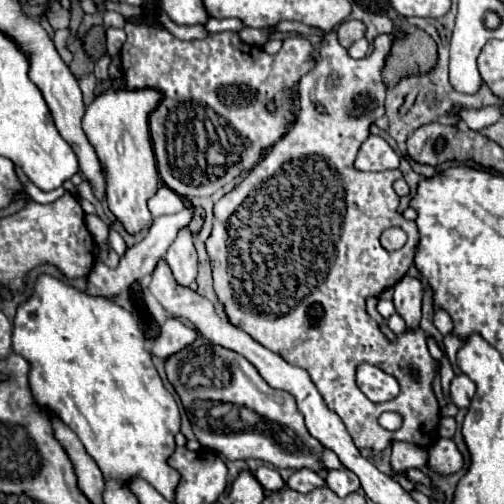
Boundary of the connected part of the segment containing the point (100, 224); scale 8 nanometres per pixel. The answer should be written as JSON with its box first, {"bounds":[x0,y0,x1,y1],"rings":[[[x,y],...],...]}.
{"bounds":[85,214,108,244],"rings":[[[86,214],[85,222],[97,244],[108,240],[108,226],[96,215]]]}

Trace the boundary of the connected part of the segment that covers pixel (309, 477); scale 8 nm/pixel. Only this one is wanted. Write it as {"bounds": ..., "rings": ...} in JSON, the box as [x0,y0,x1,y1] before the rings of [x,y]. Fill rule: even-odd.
{"bounds":[287,468,325,494],"rings":[[[301,468],[301,470],[295,470],[289,476],[287,486],[291,490],[297,490],[297,492],[303,492],[305,494],[305,492],[311,492],[311,490],[315,490],[319,486],[325,486],[325,480],[317,472],[313,472],[309,468]]]}

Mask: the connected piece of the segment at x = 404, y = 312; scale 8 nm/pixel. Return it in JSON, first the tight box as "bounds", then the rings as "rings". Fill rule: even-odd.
{"bounds":[393,278,423,330],"rings":[[[401,278],[395,284],[395,294],[393,294],[393,304],[397,314],[405,320],[407,330],[419,328],[421,320],[421,296],[423,296],[423,286],[417,278]]]}

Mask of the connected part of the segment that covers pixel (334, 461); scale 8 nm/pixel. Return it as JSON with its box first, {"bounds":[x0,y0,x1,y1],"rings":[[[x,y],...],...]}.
{"bounds":[321,450,343,470],"rings":[[[323,450],[321,452],[321,464],[323,464],[323,468],[327,468],[327,470],[333,470],[333,468],[343,468],[343,464],[339,462],[339,458],[331,452],[331,450]]]}

